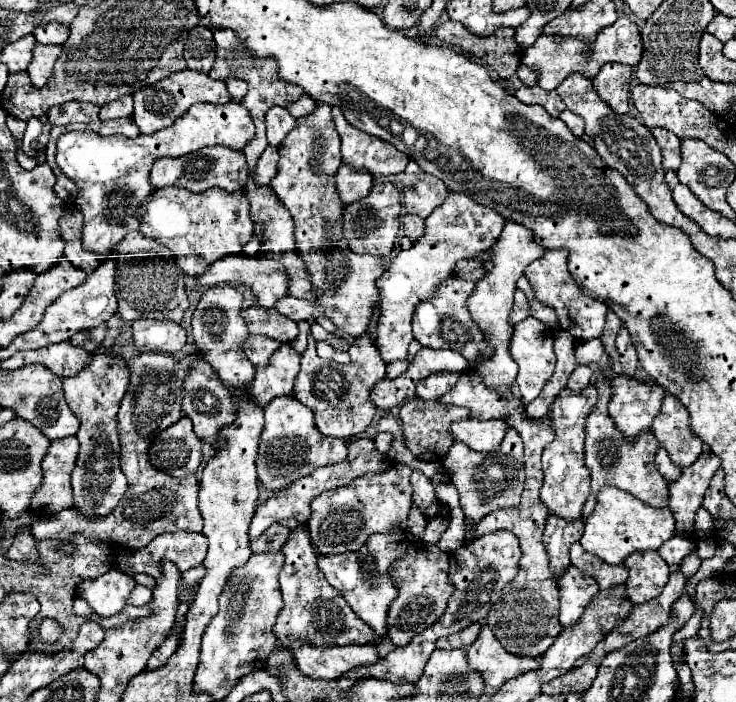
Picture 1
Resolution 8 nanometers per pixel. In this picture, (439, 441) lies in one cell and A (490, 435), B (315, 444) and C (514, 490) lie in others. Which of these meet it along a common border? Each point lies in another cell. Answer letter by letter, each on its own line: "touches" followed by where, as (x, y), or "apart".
A: touches (450, 425)
B: apart
C: touches (447, 451)

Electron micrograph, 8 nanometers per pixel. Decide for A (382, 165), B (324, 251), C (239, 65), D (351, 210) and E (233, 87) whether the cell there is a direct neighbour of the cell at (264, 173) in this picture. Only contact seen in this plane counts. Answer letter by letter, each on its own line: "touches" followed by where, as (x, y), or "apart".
A: apart
B: touches (277, 167)
C: touches (258, 158)
D: apart
E: apart

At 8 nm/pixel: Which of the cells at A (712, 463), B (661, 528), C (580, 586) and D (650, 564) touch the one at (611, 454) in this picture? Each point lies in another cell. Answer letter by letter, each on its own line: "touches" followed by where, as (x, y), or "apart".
A: touches (667, 495)
B: touches (628, 493)
C: apart
D: apart

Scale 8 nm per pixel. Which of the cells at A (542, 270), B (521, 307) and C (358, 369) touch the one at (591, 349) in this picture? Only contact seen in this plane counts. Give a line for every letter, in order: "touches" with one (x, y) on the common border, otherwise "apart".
A: touches (591, 339)
B: apart
C: apart

